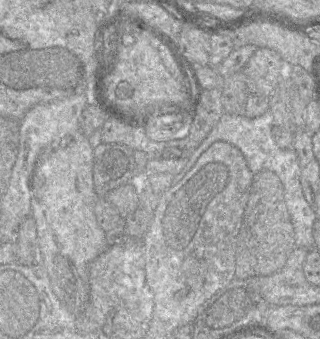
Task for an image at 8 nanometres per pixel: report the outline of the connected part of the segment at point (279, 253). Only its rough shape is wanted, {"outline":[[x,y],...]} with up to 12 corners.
{"outline":[[253,175],[235,278],[268,276],[296,248],[279,177]]}

